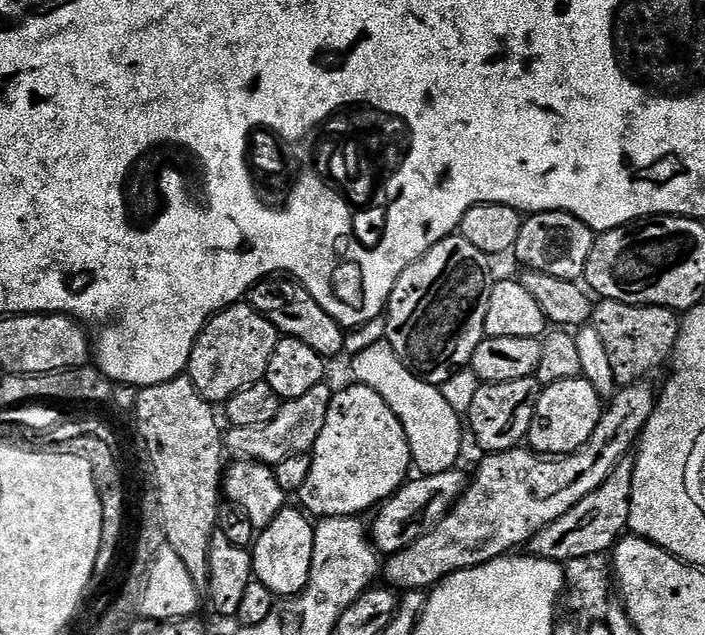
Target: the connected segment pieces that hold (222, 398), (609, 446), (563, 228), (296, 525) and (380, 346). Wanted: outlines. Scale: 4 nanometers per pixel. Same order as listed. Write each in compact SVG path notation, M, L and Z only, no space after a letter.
M241 302L231 304L216 313L198 334L194 342L194 350L188 359L186 375L194 382L198 394L213 406L223 405L231 396L238 394L238 390L246 390L250 386L261 383L267 377L270 358L274 354L274 346L282 339L281 333L257 308L251 303Z
M637 382L621 387L611 401L612 409L609 412L607 409L601 415L590 442L568 456L542 456L524 446L485 455L484 461L477 466L476 473L471 473L464 497L452 507L450 514L446 514L446 518L442 518L442 522L438 522L438 526L434 526L430 534L422 534L418 542L406 546L401 552L395 552L383 561L383 579L388 579L389 581L385 581L396 590L428 590L458 570L482 566L494 558L509 555L513 550L519 549L516 548L519 544L527 545L534 534L562 518L566 510L578 506L578 502L582 502L586 494L594 494L594 490L598 490L598 486L602 486L602 482L610 478L614 466L618 466L618 462L633 451L644 432L646 422L656 408L658 396L655 391L652 393L650 385L648 382Z
M533 212L525 219L514 256L524 263L530 272L550 274L550 278L579 281L586 270L590 250L594 250L597 233L586 222L569 212Z
M285 506L270 526L259 529L256 542L250 549L253 577L264 583L276 598L296 596L308 585L310 578L310 562L314 558L314 524L309 513L296 508Z
M387 339L351 357L350 363L352 372L356 375L353 376L355 383L364 384L378 393L402 422L402 430L406 430L406 438L410 442L412 463L417 469L420 468L423 475L442 474L459 465L464 436L466 440L466 428L461 413L460 416L456 413L455 406L440 393L443 391L437 385L427 384L419 374L413 372L398 358Z

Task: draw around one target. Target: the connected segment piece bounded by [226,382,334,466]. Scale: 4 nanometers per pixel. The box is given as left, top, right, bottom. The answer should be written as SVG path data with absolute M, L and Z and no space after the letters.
M329 383L319 384L301 397L285 401L278 412L278 417L266 426L232 428L226 434L227 449L239 459L257 460L261 464L275 466L286 458L307 455L318 440L326 424L330 402L334 395Z

